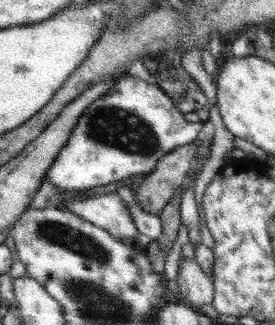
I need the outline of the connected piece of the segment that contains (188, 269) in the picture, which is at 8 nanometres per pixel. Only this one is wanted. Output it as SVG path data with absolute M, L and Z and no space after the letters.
M196 259L180 261L177 277L179 290L192 307L211 304L214 298L213 280L200 269Z

